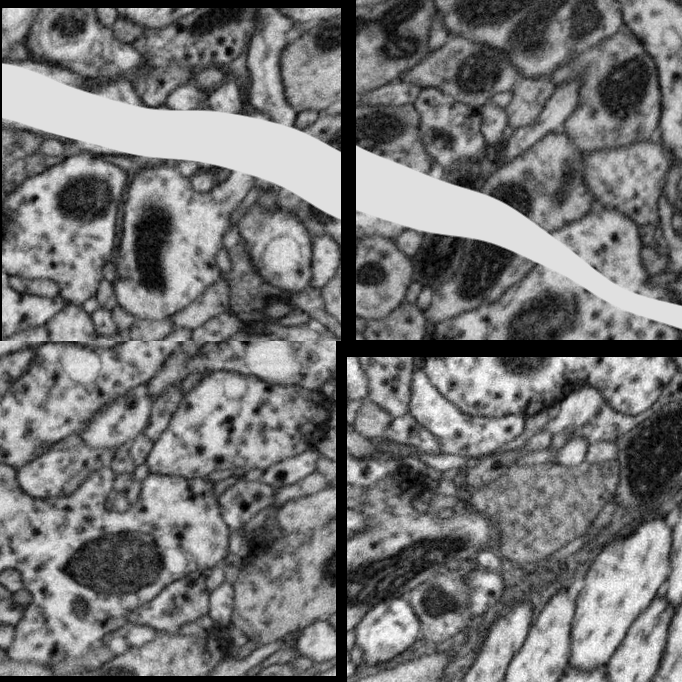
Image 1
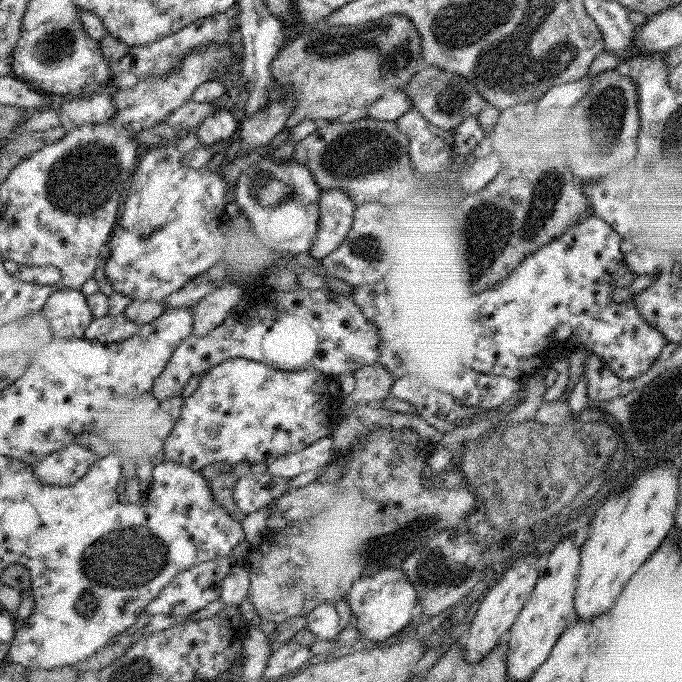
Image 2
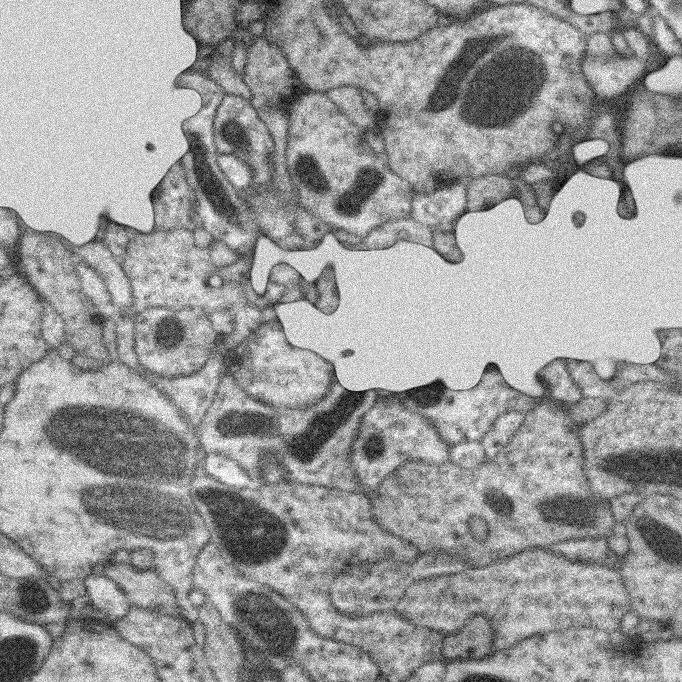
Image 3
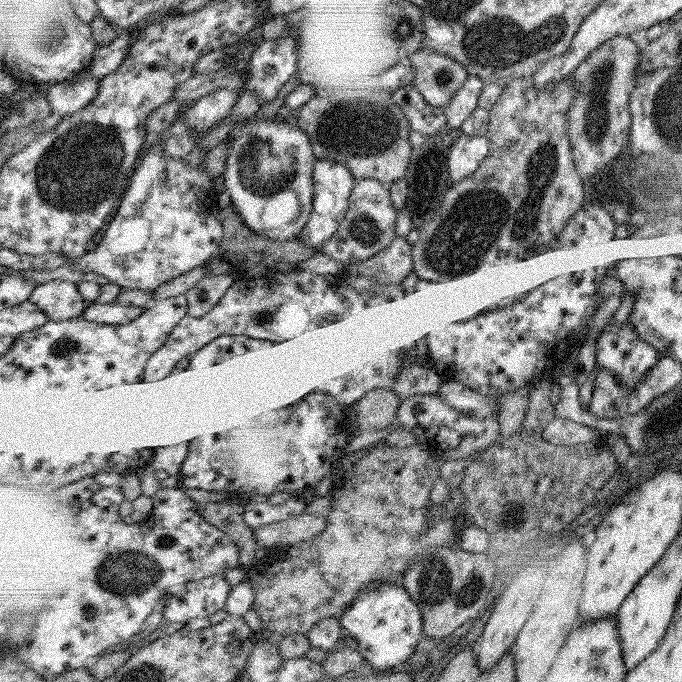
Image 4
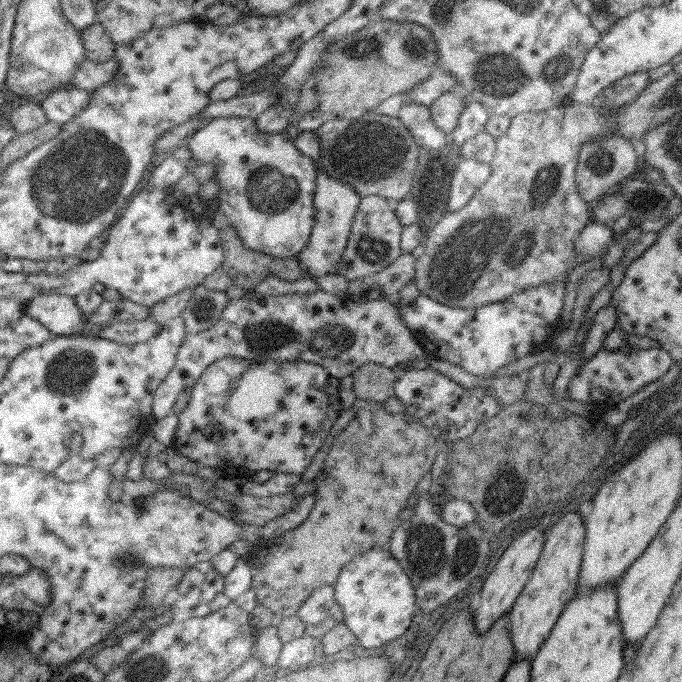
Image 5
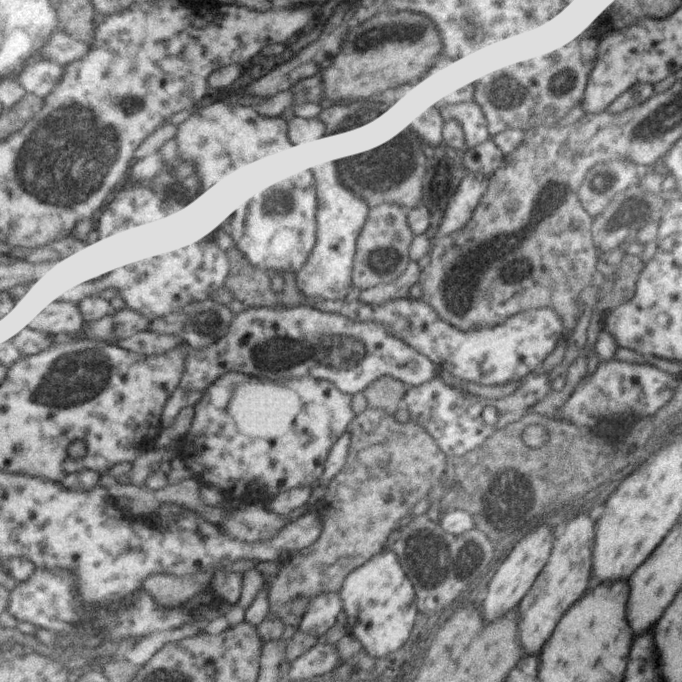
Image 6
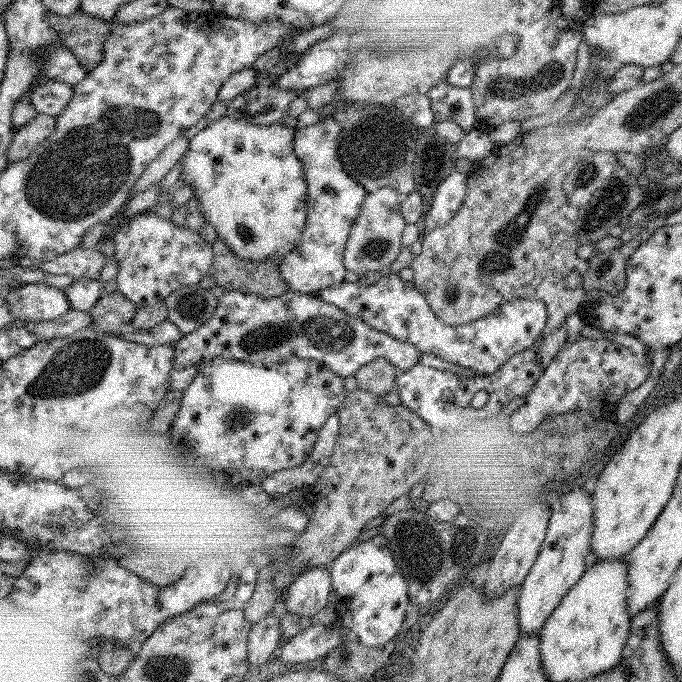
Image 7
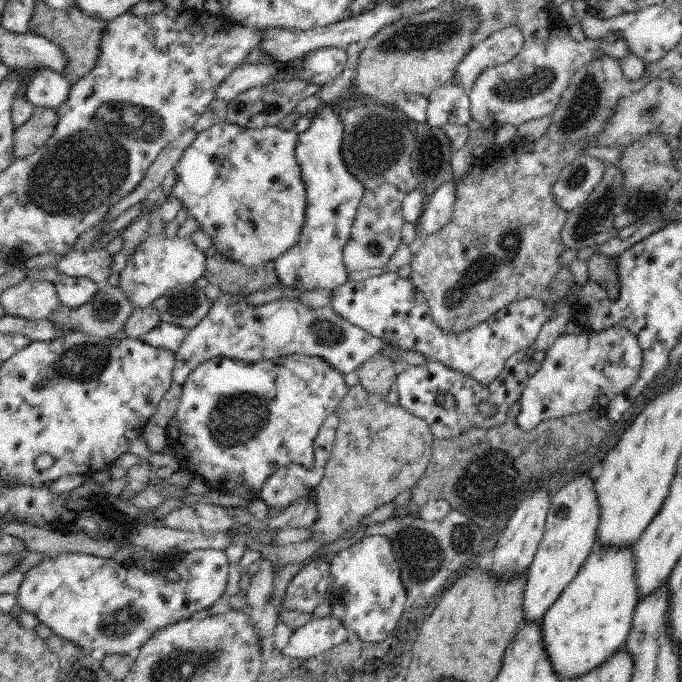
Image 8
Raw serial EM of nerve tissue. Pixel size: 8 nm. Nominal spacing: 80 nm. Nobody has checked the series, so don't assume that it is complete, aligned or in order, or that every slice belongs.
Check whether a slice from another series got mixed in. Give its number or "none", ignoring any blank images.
3

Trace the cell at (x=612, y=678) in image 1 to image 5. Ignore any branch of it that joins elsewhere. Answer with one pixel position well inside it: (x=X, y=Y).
(x=642, y=594)

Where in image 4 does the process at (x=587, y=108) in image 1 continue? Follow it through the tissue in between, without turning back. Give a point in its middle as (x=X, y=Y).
(x=599, y=121)

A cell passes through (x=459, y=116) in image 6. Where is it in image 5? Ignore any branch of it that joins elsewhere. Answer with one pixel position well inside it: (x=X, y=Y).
(x=474, y=117)

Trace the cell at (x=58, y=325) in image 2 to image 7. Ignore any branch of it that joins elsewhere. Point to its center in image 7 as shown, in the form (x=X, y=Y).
(x=41, y=302)

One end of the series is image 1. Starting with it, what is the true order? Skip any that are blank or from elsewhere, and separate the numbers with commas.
1, 2, 4, 5, 6, 7, 8

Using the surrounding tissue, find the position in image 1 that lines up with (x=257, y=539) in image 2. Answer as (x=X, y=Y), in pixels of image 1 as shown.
(x=245, y=554)

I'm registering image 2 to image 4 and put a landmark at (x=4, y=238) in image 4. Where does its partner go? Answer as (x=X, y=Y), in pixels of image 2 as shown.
(x=6, y=245)

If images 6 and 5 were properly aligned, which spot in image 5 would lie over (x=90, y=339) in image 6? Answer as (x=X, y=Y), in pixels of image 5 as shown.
(x=85, y=331)

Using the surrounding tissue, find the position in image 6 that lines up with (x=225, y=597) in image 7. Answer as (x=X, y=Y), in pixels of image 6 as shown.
(x=235, y=614)

